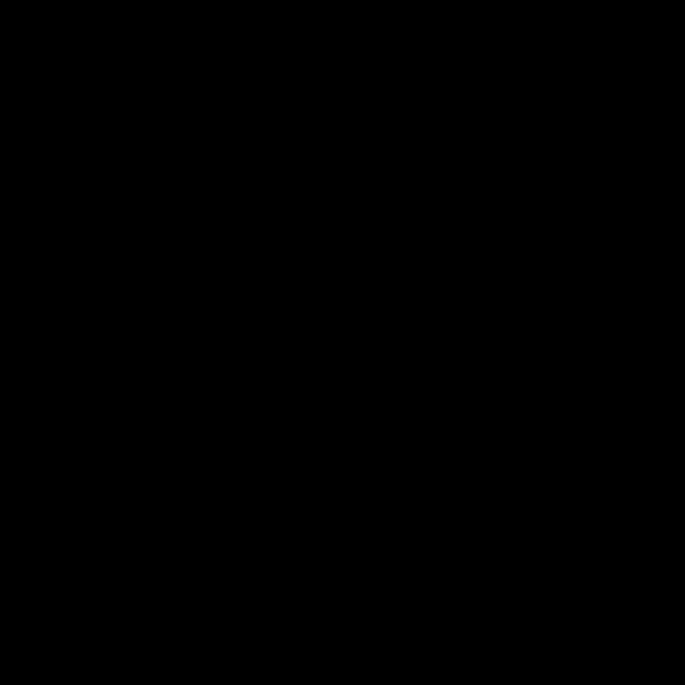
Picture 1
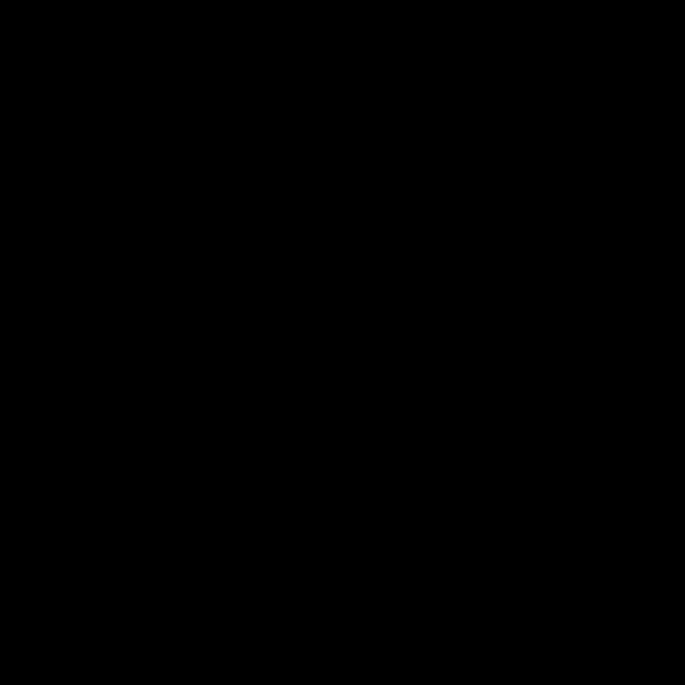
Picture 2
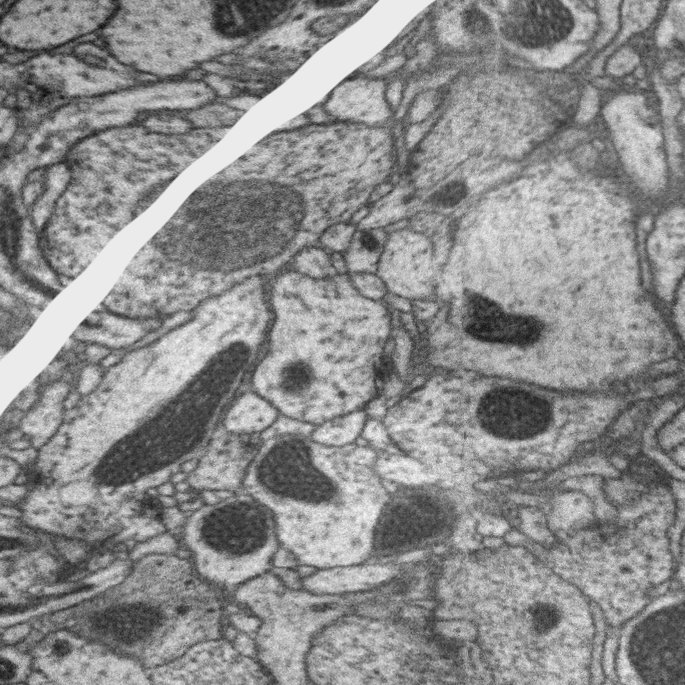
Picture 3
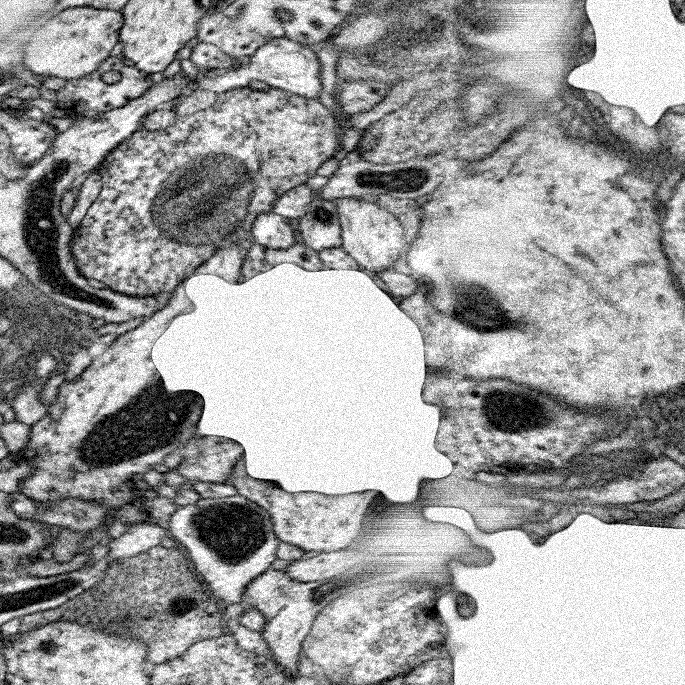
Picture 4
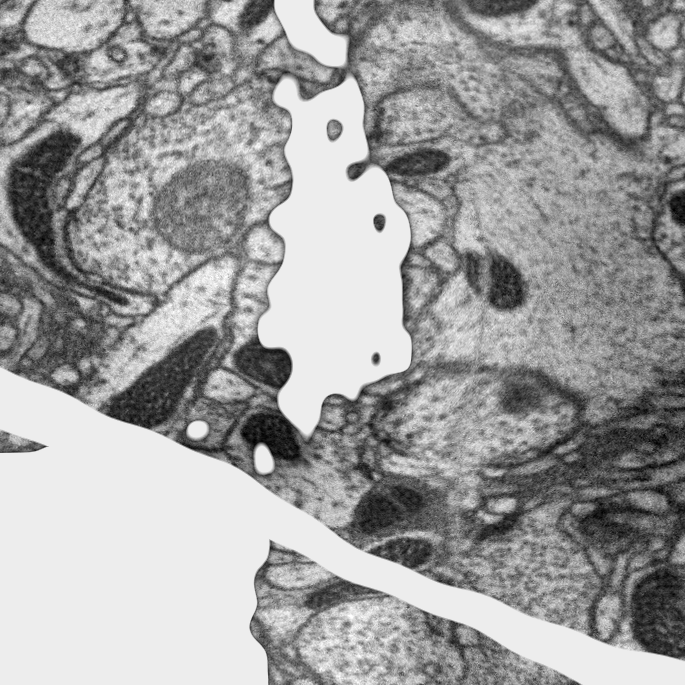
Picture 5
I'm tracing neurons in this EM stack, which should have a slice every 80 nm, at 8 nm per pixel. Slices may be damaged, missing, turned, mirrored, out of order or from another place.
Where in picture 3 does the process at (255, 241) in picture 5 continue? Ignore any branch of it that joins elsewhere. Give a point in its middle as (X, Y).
(312, 262)

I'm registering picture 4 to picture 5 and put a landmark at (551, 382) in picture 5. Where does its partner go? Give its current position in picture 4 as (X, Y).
(544, 405)

